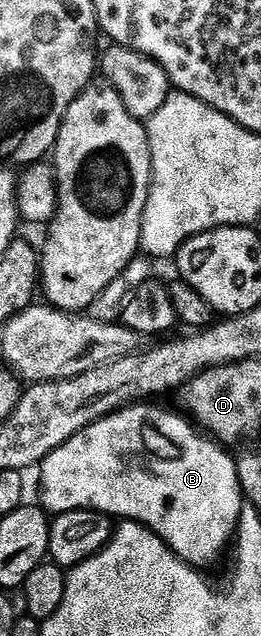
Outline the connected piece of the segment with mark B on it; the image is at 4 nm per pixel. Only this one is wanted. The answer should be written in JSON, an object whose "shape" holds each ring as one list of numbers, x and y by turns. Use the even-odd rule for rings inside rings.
{"shape":[[134,402,96,420,41,461,44,503,53,510,70,512,87,507,110,518,144,524,181,560,194,566,213,564,228,544,230,547,241,523,243,493,236,459,229,457,218,441,198,431,184,415,176,416,171,409,155,403,159,402]]}

